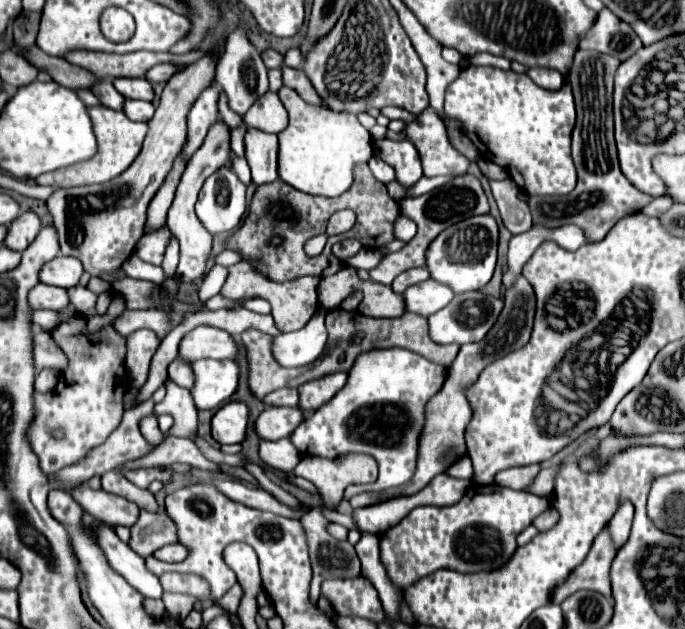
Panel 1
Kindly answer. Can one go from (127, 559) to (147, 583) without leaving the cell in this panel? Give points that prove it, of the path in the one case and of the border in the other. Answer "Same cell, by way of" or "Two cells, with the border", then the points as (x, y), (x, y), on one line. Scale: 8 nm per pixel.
Same cell, by way of (134, 572)

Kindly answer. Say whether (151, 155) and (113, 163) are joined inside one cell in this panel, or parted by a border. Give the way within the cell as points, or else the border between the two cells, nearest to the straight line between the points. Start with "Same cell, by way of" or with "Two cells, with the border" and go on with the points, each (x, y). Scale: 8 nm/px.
Two cells, with the border (57, 189), (105, 184), (110, 180), (116, 179), (116, 176), (123, 175), (135, 163), (142, 151), (142, 146), (149, 130), (148, 123)

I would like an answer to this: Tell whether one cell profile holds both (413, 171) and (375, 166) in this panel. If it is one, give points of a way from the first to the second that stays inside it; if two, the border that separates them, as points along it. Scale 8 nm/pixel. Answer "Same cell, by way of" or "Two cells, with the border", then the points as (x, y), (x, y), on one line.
Two cells, with the border (375, 155), (378, 155), (382, 160), (384, 160), (384, 162), (387, 162), (391, 166), (391, 169), (394, 169), (396, 171), (396, 181)

